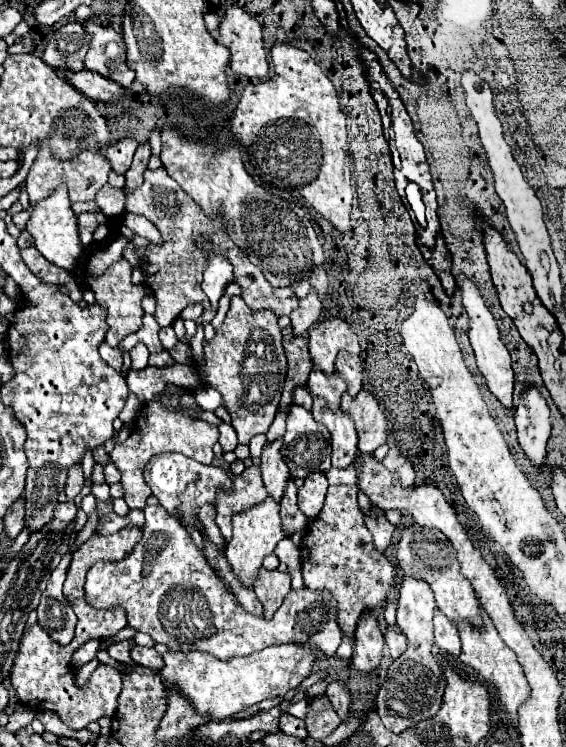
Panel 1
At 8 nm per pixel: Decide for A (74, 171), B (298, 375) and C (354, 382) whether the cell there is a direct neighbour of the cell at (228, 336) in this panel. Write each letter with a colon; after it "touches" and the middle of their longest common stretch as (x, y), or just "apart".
A: apart
B: touches (287, 367)
C: apart

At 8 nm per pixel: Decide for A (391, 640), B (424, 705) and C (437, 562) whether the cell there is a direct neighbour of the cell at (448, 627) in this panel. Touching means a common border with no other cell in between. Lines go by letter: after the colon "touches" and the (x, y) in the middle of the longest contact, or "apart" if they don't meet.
A: apart
B: touches (433, 626)
C: touches (445, 615)

